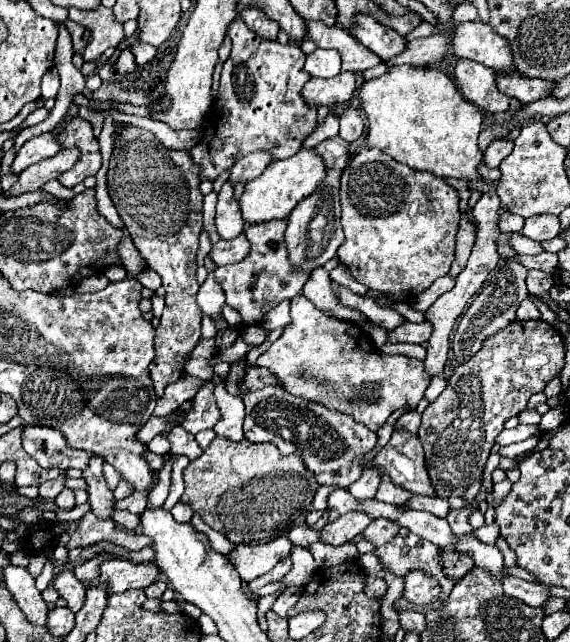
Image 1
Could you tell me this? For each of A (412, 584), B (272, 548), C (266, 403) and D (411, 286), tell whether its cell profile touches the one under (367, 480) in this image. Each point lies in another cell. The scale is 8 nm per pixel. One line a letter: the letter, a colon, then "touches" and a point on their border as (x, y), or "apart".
A: apart
B: apart
C: touches (357, 478)
D: apart

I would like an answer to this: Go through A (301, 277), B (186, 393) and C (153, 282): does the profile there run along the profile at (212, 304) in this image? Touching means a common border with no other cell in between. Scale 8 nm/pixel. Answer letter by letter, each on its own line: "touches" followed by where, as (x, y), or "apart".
A: touches (220, 286)
B: apart
C: apart

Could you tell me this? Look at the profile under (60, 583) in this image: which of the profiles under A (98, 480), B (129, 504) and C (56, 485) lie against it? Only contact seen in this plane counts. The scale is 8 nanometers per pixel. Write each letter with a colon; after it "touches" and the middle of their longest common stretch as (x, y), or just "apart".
A: apart
B: apart
C: apart

